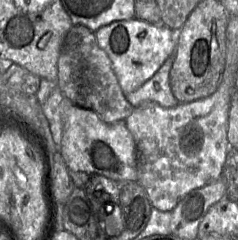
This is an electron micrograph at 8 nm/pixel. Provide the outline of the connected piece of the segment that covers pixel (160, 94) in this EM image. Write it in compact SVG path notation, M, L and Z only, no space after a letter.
M177 47L153 77L139 89L126 94L128 101L135 108L145 102L154 102L167 108L172 108L179 104L179 101L172 92L170 84L171 68L176 55Z

